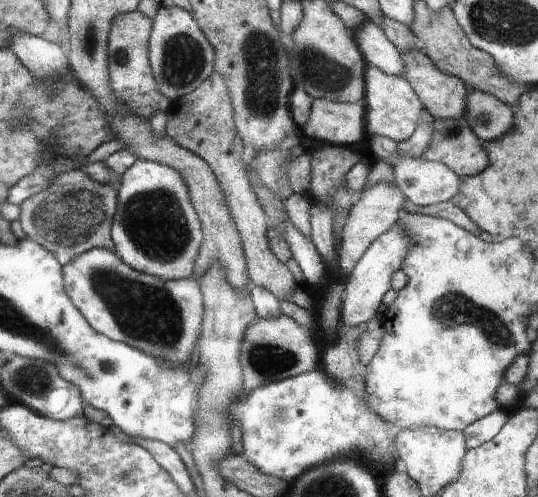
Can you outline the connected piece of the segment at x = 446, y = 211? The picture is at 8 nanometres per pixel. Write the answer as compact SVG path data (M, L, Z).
M406 199L406 203L403 207L403 213L405 212L409 214L423 214L436 218L445 218L455 222L455 225L462 226L469 233L476 235L484 241L492 241L492 237L489 233L483 231L478 225L475 225L475 222L472 222L471 219L468 218L468 215L459 208L458 205L451 203L449 200L432 206L418 206Z

